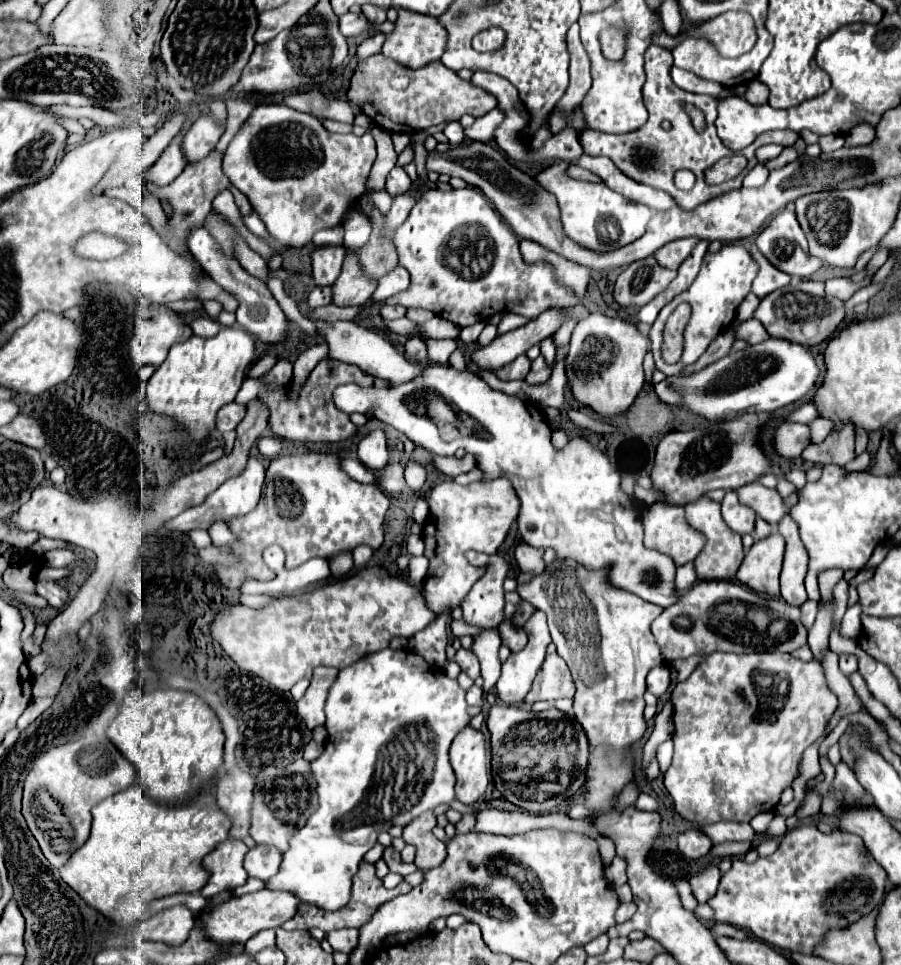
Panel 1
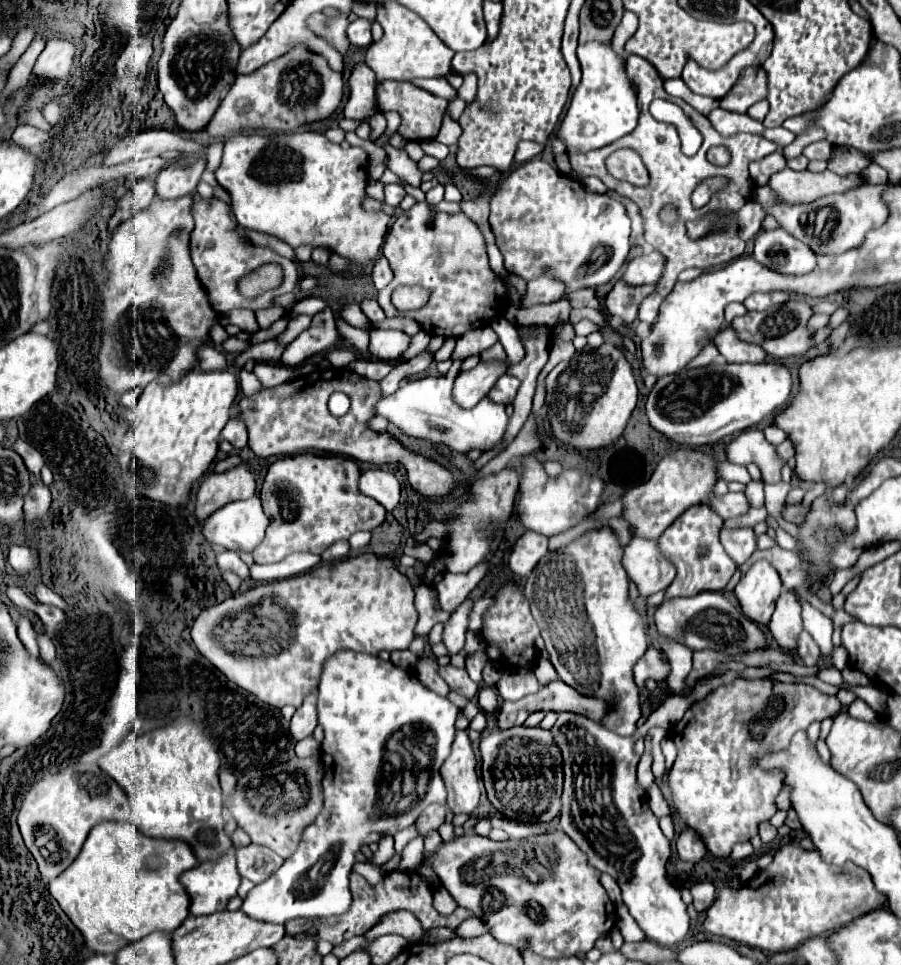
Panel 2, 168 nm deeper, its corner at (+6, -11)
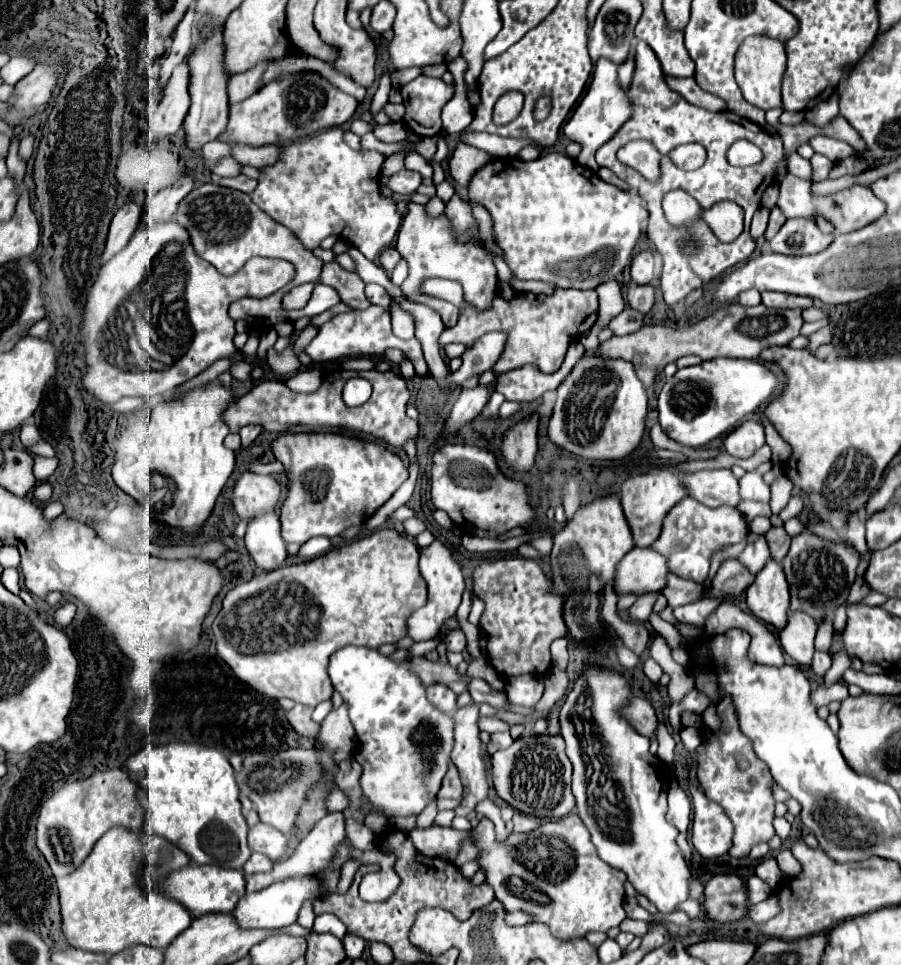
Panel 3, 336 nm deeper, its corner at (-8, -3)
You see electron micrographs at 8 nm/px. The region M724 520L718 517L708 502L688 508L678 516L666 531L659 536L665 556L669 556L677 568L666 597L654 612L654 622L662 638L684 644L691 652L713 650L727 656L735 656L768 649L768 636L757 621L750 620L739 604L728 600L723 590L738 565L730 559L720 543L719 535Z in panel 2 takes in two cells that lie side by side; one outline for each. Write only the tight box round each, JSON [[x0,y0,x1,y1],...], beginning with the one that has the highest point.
[[657,502,738,599],[654,591,768,656]]

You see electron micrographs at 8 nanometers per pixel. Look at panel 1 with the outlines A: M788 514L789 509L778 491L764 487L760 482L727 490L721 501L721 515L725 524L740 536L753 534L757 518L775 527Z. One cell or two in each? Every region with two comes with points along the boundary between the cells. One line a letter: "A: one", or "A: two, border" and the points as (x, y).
A: two, border (735, 490), (738, 501), (742, 505), (746, 505), (757, 517)

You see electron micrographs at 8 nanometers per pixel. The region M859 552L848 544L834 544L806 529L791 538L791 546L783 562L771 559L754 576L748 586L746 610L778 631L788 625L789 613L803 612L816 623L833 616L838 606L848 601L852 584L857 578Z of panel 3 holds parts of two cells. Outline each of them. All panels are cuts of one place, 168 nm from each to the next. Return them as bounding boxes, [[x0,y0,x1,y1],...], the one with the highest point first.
[[781,529,859,623],[746,559,790,631]]

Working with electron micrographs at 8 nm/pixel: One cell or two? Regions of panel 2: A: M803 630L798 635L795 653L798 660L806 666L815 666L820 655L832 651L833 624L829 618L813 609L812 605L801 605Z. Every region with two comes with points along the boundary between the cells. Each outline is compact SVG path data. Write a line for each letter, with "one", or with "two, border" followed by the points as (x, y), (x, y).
A: two, border (803, 629), (809, 633), (821, 654)

